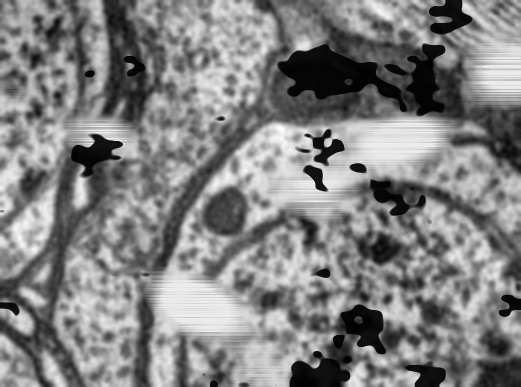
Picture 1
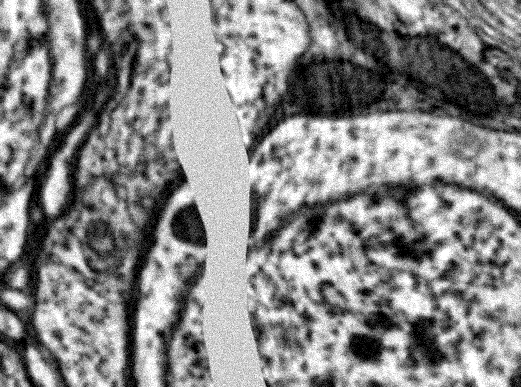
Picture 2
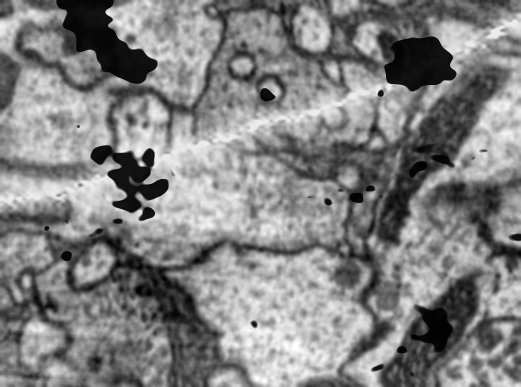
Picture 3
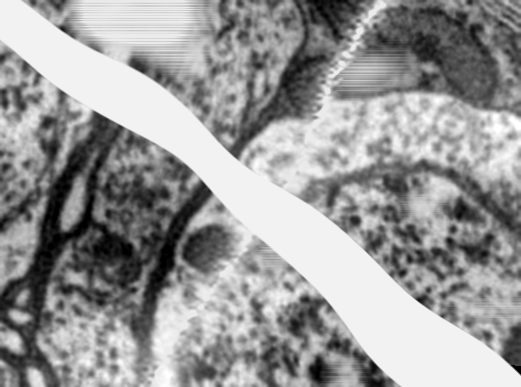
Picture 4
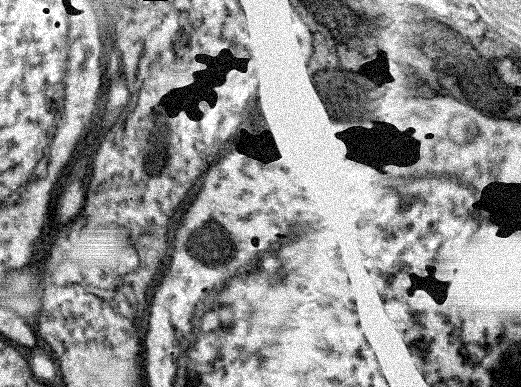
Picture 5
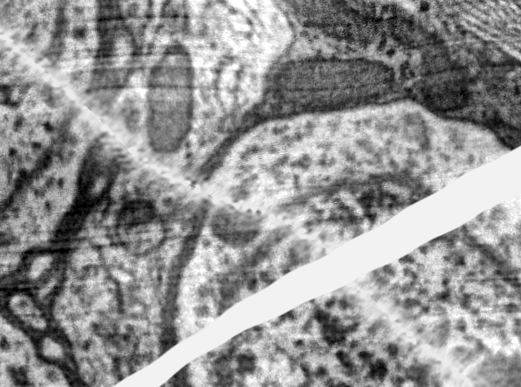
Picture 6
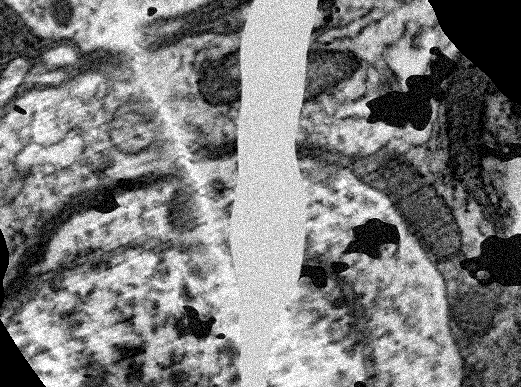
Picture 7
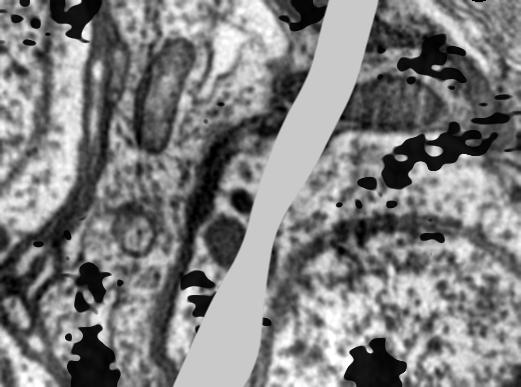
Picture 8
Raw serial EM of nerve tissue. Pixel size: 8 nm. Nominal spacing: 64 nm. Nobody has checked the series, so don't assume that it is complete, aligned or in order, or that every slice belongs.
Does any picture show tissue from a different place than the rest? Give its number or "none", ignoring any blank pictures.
3

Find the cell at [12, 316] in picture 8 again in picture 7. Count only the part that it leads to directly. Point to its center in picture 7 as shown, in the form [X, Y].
[10, 81]

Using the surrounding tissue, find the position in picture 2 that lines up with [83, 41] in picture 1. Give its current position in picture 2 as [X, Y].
[53, 48]

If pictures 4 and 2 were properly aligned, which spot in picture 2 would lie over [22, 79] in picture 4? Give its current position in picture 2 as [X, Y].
[8, 61]

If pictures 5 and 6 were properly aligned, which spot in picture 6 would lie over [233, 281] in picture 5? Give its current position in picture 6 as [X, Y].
[250, 255]

